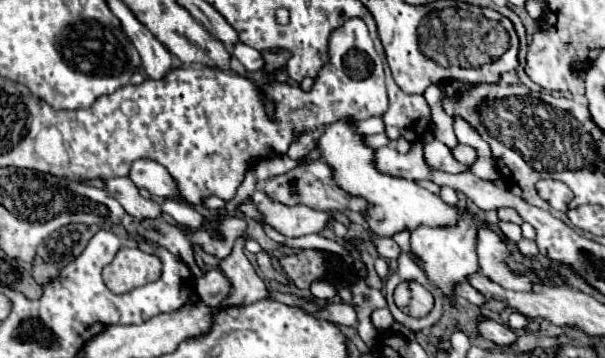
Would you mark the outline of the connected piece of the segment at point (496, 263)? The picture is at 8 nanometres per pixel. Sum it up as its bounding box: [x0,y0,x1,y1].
[477,224,537,290]

